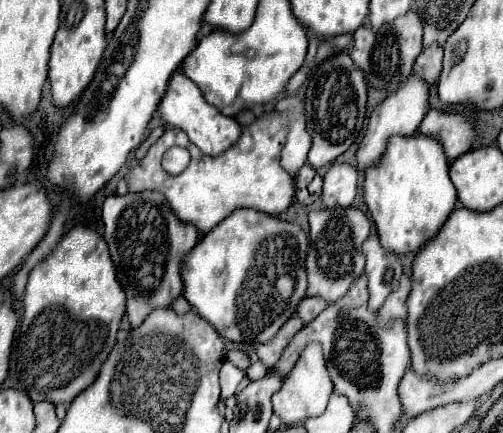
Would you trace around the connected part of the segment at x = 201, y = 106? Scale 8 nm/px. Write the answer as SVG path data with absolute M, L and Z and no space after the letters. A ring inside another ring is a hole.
M176 71L172 75L168 91L164 93L158 111L160 111L160 117L162 117L162 121L166 125L174 125L174 127L186 131L188 137L190 137L190 143L196 145L206 155L220 155L220 153L224 153L232 143L236 143L236 139L240 137L240 131L242 131L240 123L234 117L226 117L214 105L210 105L204 99L204 95L198 89L198 85L194 81L190 81L180 71Z

